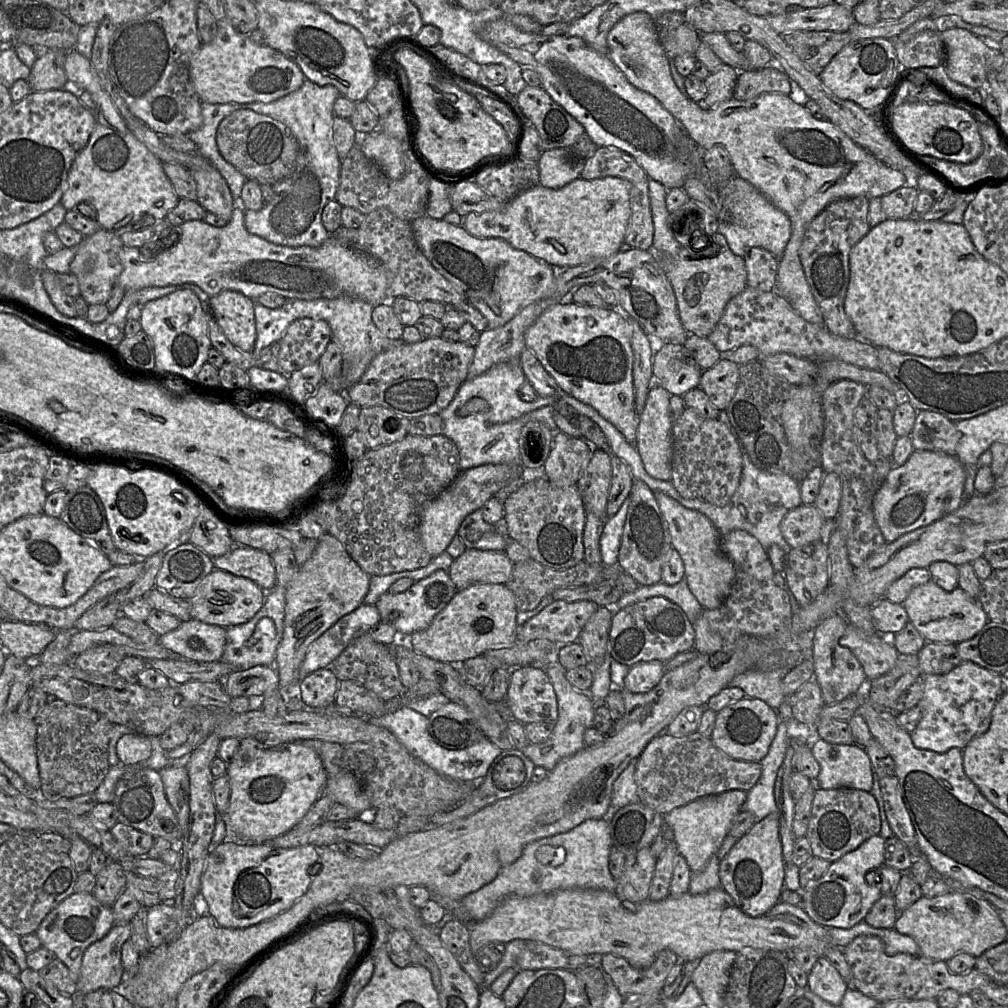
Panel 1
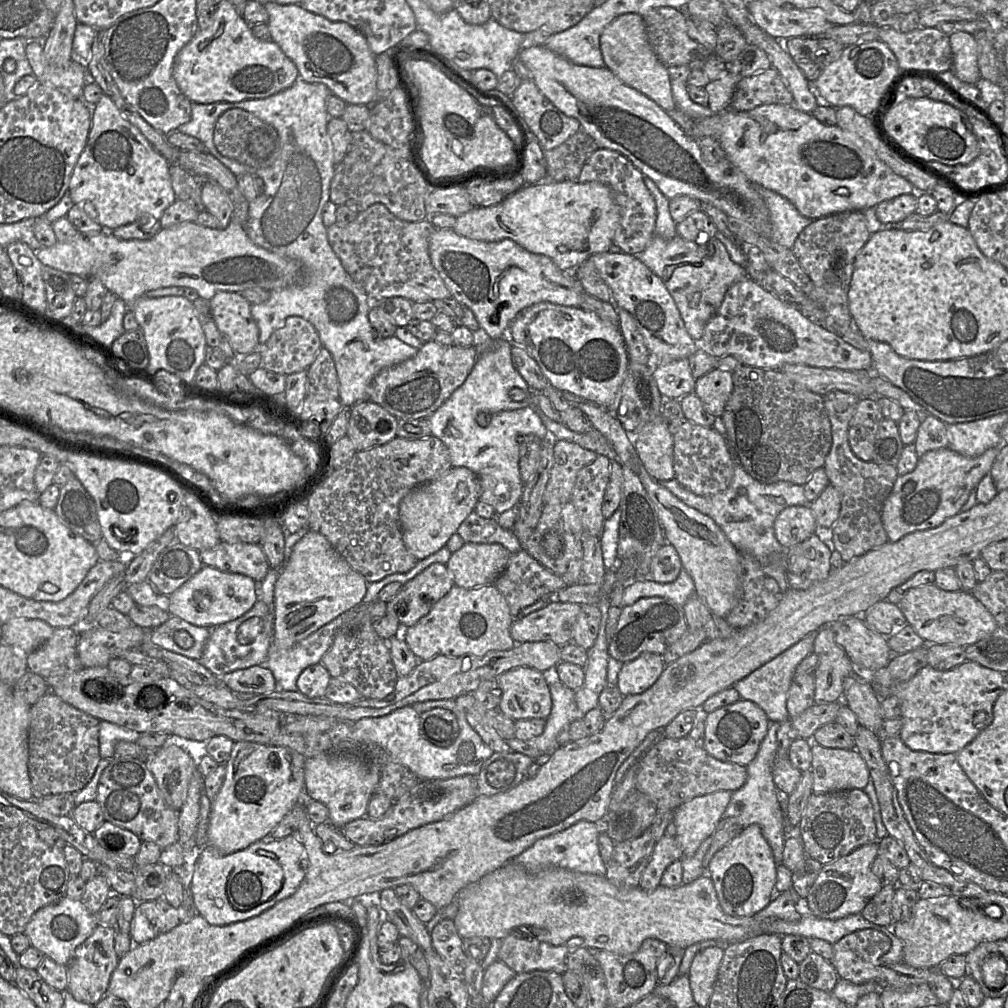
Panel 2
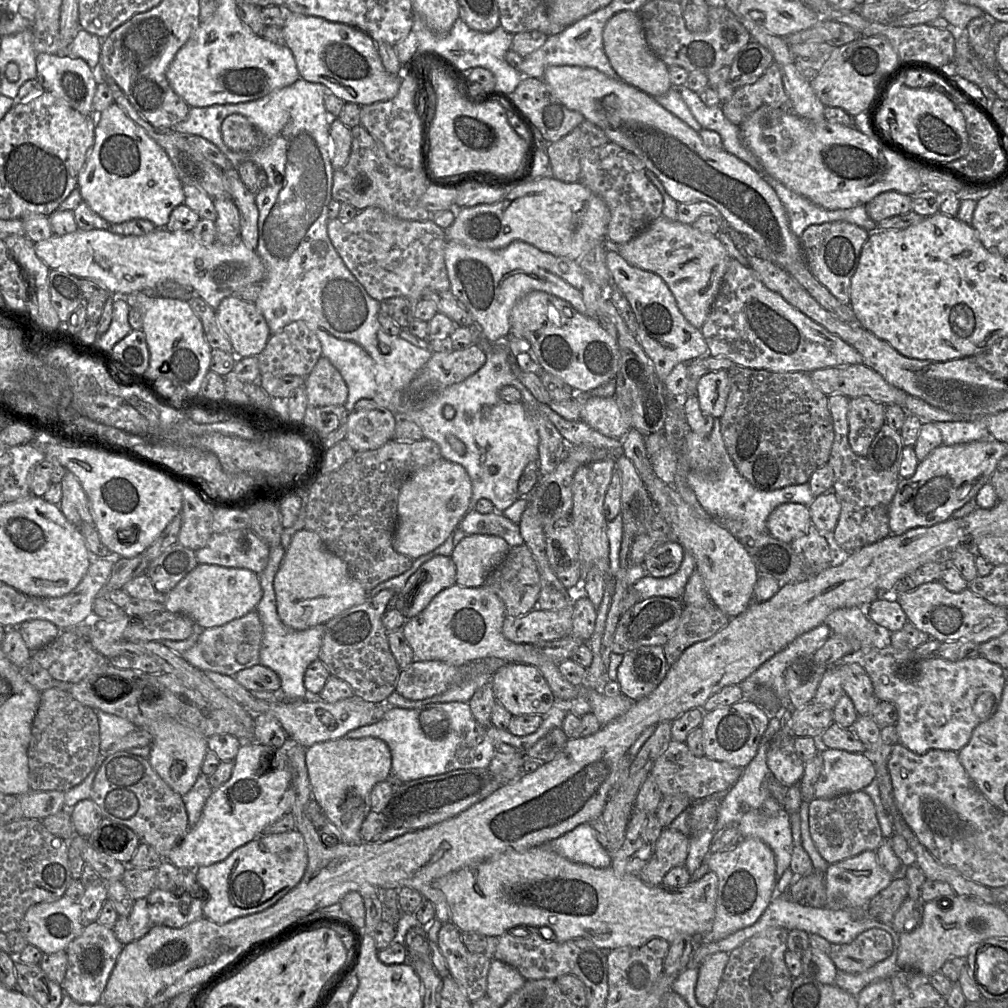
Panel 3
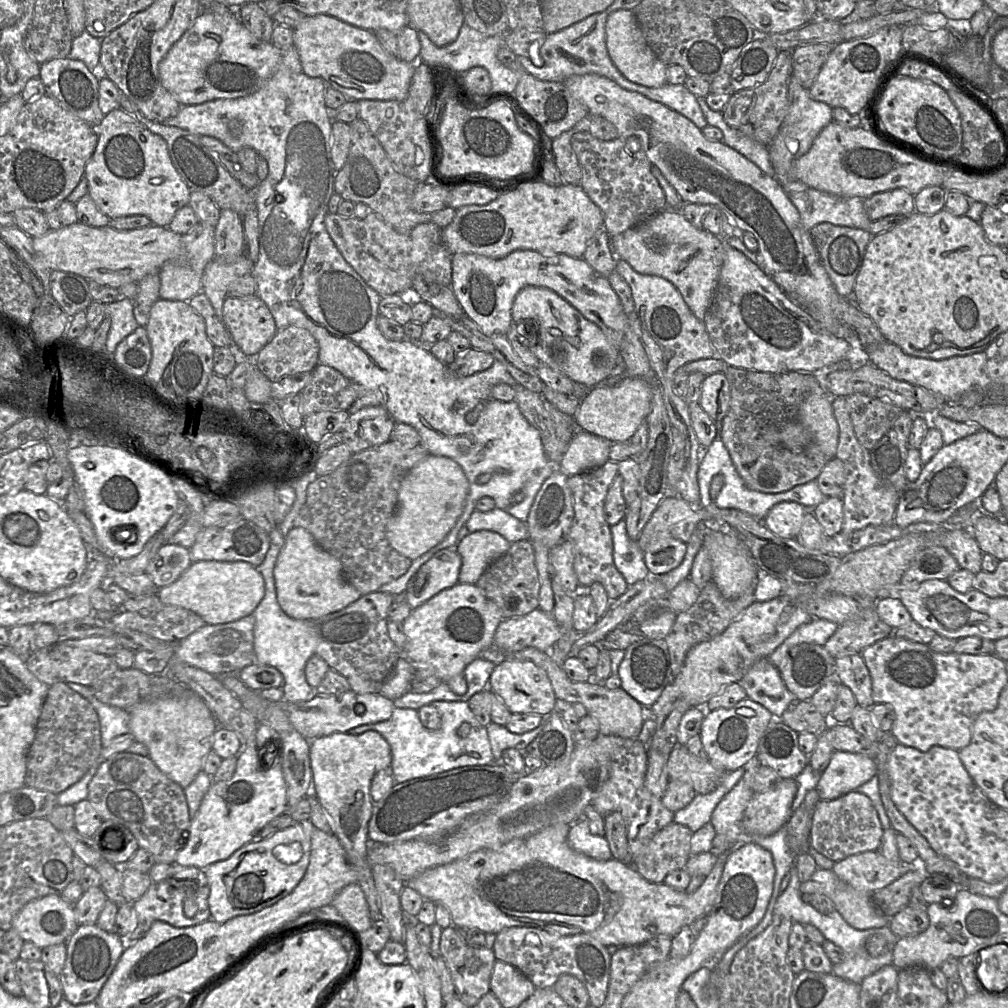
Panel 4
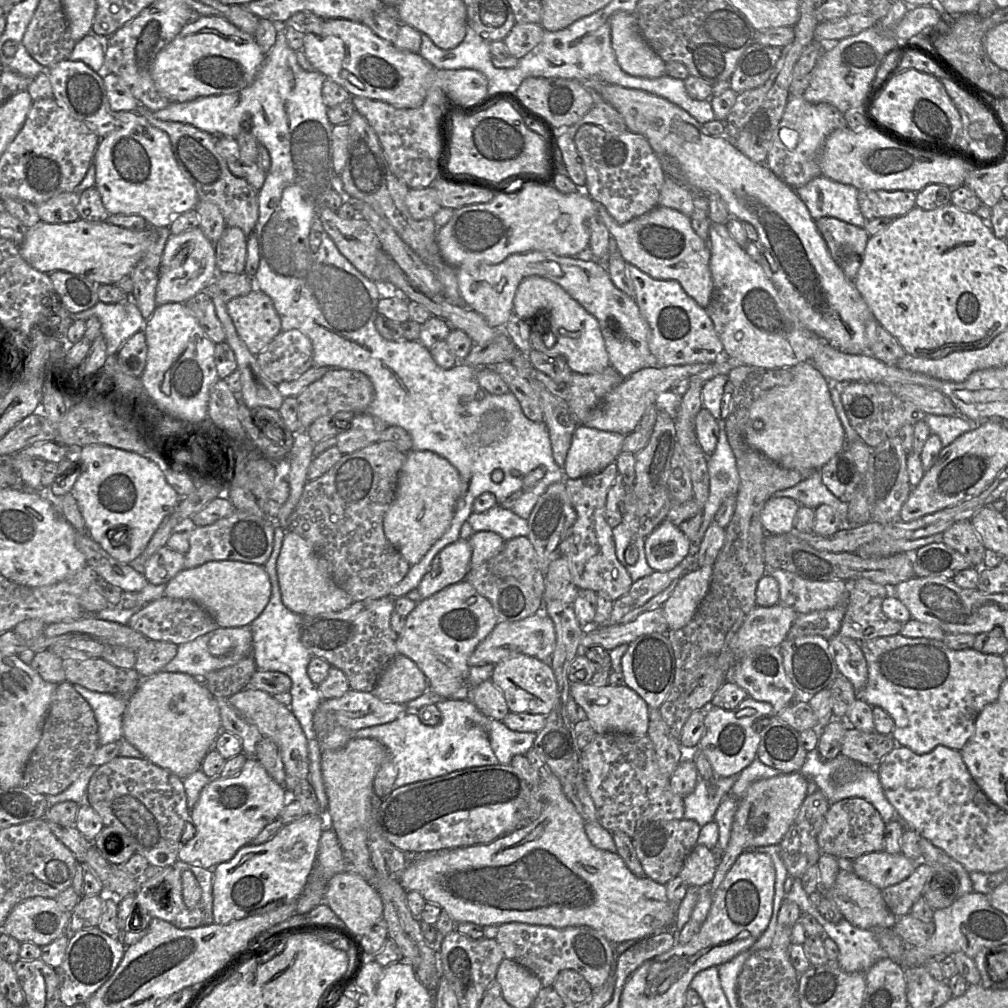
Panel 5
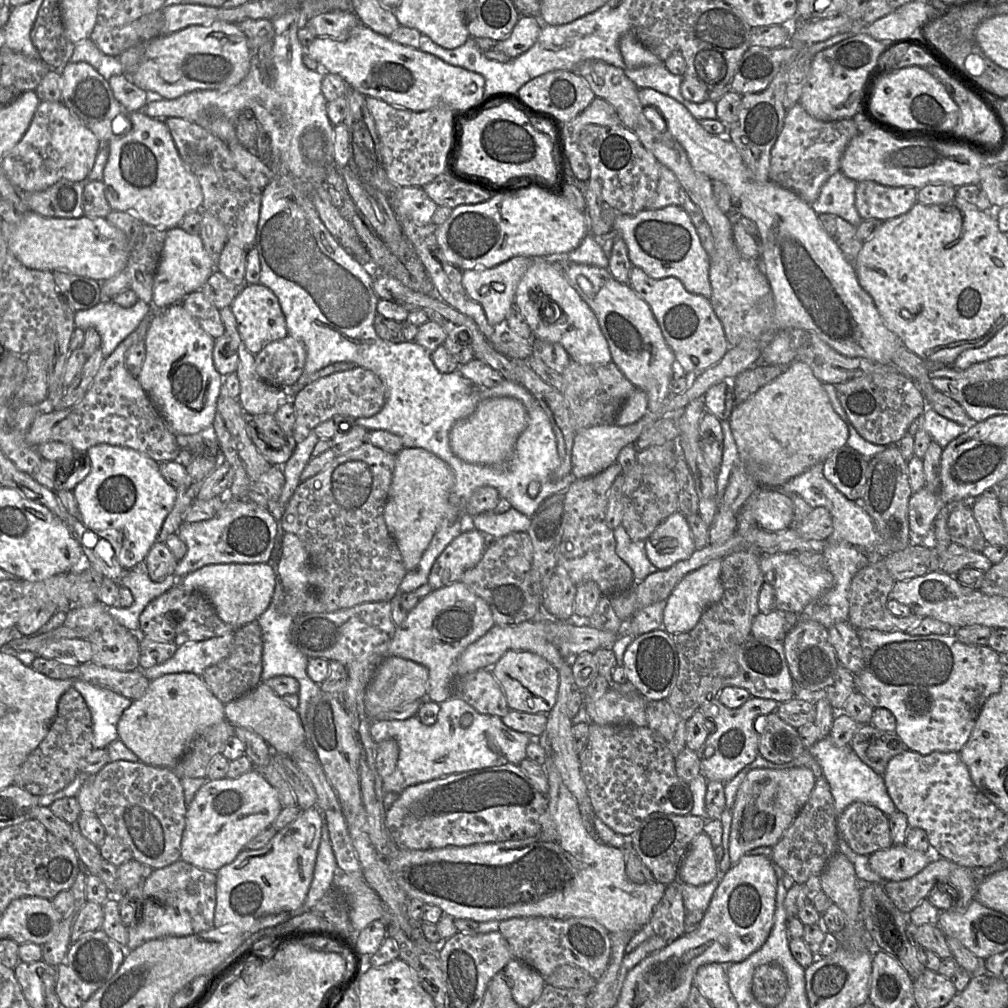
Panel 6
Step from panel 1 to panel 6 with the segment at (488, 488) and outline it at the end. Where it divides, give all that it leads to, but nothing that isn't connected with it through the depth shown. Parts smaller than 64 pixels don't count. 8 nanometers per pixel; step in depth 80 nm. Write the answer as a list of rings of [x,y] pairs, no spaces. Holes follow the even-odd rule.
[[[403,448],[396,454],[395,468],[384,519],[395,539],[407,571],[415,568],[437,531],[448,506],[455,476],[450,466],[423,448]]]

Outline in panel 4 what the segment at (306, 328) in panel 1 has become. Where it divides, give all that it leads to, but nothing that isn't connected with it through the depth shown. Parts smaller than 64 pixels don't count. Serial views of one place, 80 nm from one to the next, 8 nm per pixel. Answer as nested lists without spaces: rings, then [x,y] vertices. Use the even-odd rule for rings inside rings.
[[[289,326],[277,330],[255,356],[258,369],[273,383],[285,376],[312,372],[318,365],[319,345],[311,333]]]

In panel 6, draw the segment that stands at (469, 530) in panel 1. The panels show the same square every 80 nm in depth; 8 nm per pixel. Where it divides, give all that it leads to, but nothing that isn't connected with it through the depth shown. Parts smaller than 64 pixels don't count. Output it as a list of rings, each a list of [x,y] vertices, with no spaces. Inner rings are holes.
[[[512,507],[502,514],[492,511],[478,514],[473,517],[473,522],[475,529],[488,539],[496,539],[513,532],[527,532],[531,525],[531,518]]]

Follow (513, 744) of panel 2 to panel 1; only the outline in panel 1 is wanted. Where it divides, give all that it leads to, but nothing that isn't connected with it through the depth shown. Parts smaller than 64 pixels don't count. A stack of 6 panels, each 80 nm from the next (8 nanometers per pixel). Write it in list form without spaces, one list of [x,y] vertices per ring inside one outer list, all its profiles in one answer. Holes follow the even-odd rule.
[[[556,661],[549,662],[544,670],[550,678],[558,705],[558,718],[550,737],[541,744],[529,744],[520,750],[536,767],[545,768],[548,772],[554,769],[557,763],[565,757],[579,752],[585,747],[584,732],[593,726],[596,706],[588,693],[575,689],[565,676],[564,670]]]

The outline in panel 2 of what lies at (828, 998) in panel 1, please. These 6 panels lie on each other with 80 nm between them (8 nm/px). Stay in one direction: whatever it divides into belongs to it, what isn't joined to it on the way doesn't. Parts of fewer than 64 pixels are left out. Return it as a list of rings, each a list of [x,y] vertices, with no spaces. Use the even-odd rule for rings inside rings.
[[[813,951],[799,964],[799,978],[810,987],[833,992],[840,977],[834,965]]]

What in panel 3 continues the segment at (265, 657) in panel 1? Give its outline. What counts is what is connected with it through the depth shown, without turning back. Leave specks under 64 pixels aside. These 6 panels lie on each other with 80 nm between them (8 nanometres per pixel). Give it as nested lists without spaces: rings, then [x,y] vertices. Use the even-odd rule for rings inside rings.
[[[256,610],[225,625],[202,629],[196,643],[182,657],[202,671],[234,676],[240,670],[260,664],[260,647],[263,626]]]

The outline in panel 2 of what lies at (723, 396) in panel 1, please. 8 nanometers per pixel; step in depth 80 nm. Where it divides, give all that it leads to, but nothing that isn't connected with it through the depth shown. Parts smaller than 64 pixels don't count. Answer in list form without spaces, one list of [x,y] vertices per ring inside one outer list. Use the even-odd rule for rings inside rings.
[[[716,367],[696,380],[694,393],[706,411],[721,417],[732,390],[732,371]]]

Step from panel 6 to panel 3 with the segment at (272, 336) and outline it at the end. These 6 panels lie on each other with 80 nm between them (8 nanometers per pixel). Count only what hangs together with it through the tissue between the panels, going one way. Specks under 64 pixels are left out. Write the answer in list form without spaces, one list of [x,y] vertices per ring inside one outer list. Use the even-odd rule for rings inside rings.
[[[231,295],[221,301],[215,312],[236,355],[258,356],[265,348],[271,335],[268,324],[255,303]]]

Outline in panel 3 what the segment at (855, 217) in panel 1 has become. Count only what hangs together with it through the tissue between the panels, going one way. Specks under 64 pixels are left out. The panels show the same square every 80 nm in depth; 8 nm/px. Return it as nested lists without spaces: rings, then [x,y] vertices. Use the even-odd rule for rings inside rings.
[[[845,221],[810,225],[799,237],[803,256],[813,276],[843,304],[850,304],[850,282],[862,246],[869,237],[864,228]]]

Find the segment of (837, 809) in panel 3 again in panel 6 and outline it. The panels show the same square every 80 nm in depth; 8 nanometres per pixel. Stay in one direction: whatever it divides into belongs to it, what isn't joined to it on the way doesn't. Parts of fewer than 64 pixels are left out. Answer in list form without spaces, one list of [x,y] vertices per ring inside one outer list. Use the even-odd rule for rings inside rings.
[[[861,801],[853,802],[836,818],[838,838],[842,838],[854,852],[870,855],[893,845],[888,821],[888,816],[876,806]]]

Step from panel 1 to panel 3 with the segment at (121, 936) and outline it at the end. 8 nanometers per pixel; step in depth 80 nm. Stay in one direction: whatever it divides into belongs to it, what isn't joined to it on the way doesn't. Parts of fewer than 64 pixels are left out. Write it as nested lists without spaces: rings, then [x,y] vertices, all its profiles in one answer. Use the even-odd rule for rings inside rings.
[[[98,921],[85,923],[81,934],[69,943],[65,951],[68,964],[65,978],[61,984],[63,992],[80,1004],[100,1002],[123,946],[112,928],[100,924]]]

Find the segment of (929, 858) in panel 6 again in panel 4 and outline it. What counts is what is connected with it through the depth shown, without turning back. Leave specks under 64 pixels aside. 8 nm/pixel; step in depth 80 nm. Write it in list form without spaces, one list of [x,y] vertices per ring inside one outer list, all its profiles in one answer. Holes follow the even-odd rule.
[[[865,851],[859,854],[848,856],[847,858],[835,862],[832,871],[844,882],[853,888],[872,894],[873,892],[886,887],[902,876],[908,867],[901,860],[890,861],[877,851]]]

